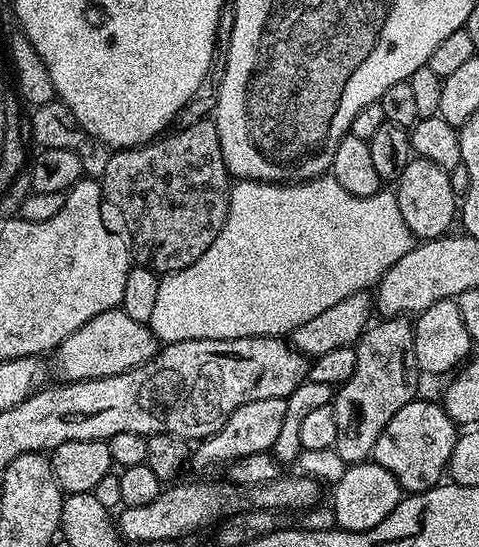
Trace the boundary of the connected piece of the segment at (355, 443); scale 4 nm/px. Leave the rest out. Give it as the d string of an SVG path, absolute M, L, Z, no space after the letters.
M406 316L384 319L383 324L372 323L367 331L359 337L354 345L357 354L357 366L353 374L344 384L338 385L333 396L331 409L333 418L337 418L337 438L335 439L334 455L337 454L344 461L344 465L364 463L370 457L373 446L377 446L377 438L385 426L389 426L389 418L401 410L410 400L416 399L421 372L415 357L415 325Z

